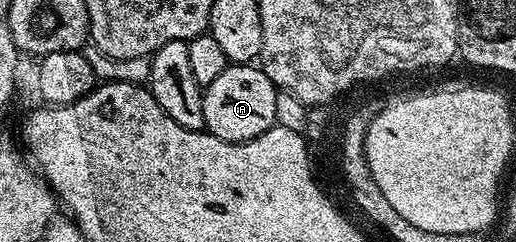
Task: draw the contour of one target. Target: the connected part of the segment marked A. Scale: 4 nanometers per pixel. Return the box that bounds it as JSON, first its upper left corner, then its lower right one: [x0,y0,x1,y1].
[202,64,279,141]

